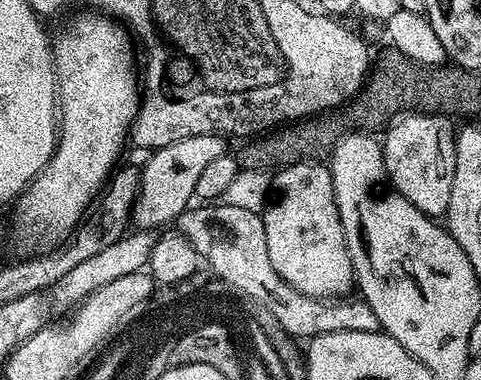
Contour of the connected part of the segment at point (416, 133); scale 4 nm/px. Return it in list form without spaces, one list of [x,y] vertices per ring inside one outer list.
[[[416,115],[408,129],[401,133],[385,132],[382,137],[384,166],[388,180],[418,211],[427,217],[440,219],[447,214],[450,203],[450,187],[454,187],[454,163],[456,162],[456,135],[453,122],[443,115]]]

